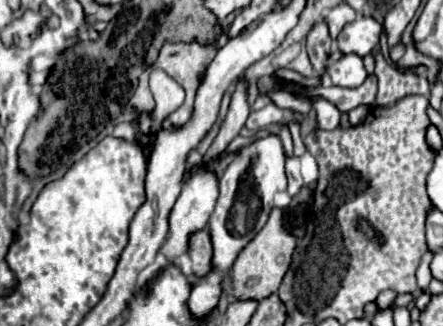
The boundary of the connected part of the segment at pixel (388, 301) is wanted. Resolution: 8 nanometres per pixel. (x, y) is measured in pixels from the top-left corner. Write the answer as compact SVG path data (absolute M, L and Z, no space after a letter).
M386 289L386 291L382 291L382 293L378 295L376 303L378 303L378 307L380 307L380 309L396 309L396 307L394 307L394 299L396 299L396 297L398 297L398 293L396 293L396 291Z

